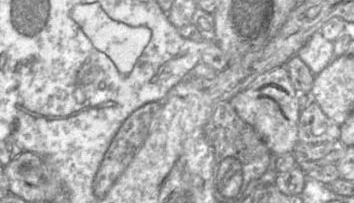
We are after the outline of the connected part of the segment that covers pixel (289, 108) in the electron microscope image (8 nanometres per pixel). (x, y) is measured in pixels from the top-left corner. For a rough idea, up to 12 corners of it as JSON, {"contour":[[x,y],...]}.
{"contour":[[285,66],[229,102],[273,155],[292,153],[301,111]]}

